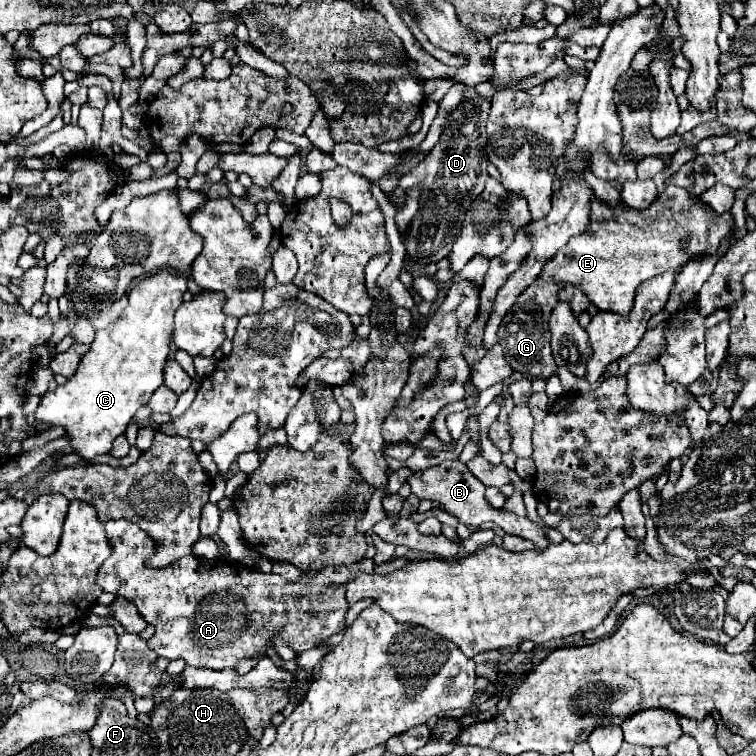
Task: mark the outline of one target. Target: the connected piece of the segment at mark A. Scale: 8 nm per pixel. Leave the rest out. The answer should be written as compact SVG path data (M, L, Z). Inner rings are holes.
M109 520L105 532L113 554L97 574L97 584L103 592L127 598L137 606L145 622L155 626L149 646L157 656L183 658L191 666L211 670L237 668L241 660L267 658L267 646L273 646L275 634L281 634L293 652L303 652L319 640L343 632L349 610L345 586L357 572L375 572L375 562L361 558L355 564L323 568L313 578L303 576L289 582L279 574L263 574L227 558L207 560L193 554L165 568L151 568L145 566L145 560L155 554L157 544L139 526L127 520Z

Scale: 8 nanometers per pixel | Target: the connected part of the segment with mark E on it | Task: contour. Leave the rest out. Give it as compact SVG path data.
M669 184L665 192L643 212L611 210L595 198L591 202L591 222L581 236L571 238L543 266L541 278L555 284L575 284L599 308L619 316L629 314L639 282L667 270L681 270L691 260L717 254L723 240L735 238L733 214L715 214L711 206L691 196L685 188Z

